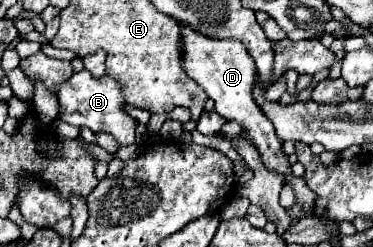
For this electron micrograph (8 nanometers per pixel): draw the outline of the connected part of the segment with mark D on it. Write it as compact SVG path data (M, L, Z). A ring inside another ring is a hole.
M189 26L181 28L181 40L185 42L185 72L207 92L207 96L215 102L215 112L221 114L225 120L235 120L241 124L241 128L251 136L251 142L261 154L261 160L267 170L275 174L285 176L285 184L293 188L295 192L295 204L287 208L287 214L291 220L301 220L301 218L317 218L325 220L323 216L317 216L317 194L309 190L305 178L293 176L289 156L283 152L283 142L277 140L275 128L269 122L269 118L263 114L259 104L255 102L253 90L259 84L257 78L257 68L253 58L249 58L249 52L241 42L237 40L215 40L215 38L205 38L203 34L193 32Z

